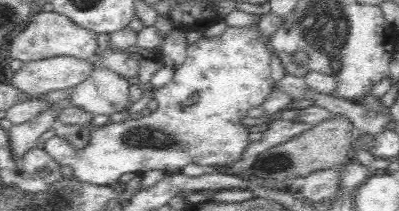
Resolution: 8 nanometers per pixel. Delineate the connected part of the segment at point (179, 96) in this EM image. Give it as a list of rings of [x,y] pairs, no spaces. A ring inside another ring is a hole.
[[[255,25],[241,28],[227,26],[220,36],[202,36],[197,42],[187,44],[186,59],[175,69],[172,82],[154,91],[153,99],[158,103],[155,113],[136,120],[127,117],[117,123],[92,127],[84,147],[73,147],[68,140],[55,135],[46,143],[45,151],[60,167],[70,167],[76,180],[105,187],[120,179],[124,173],[144,174],[150,169],[162,169],[167,174],[174,174],[188,163],[205,167],[240,160],[249,145],[247,128],[240,125],[240,120],[247,117],[249,109],[267,100],[275,85],[271,75],[270,52],[262,39]],[[190,97],[197,97],[194,105],[182,107],[182,102]]]

